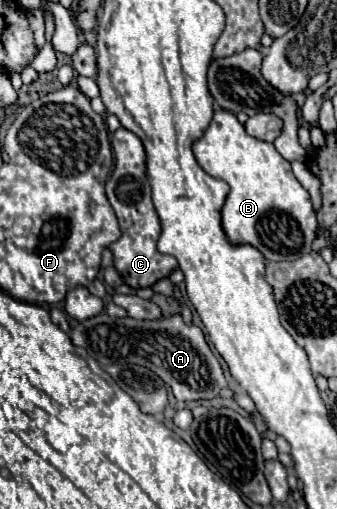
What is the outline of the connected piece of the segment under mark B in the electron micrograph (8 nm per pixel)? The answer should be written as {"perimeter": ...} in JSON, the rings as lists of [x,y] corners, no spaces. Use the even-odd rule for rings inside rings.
{"perimeter":[[[218,108],[208,130],[194,144],[194,156],[206,174],[230,186],[222,208],[222,228],[232,244],[250,244],[268,262],[298,260],[312,252],[316,214],[310,194],[272,144],[248,136],[232,112]]]}

